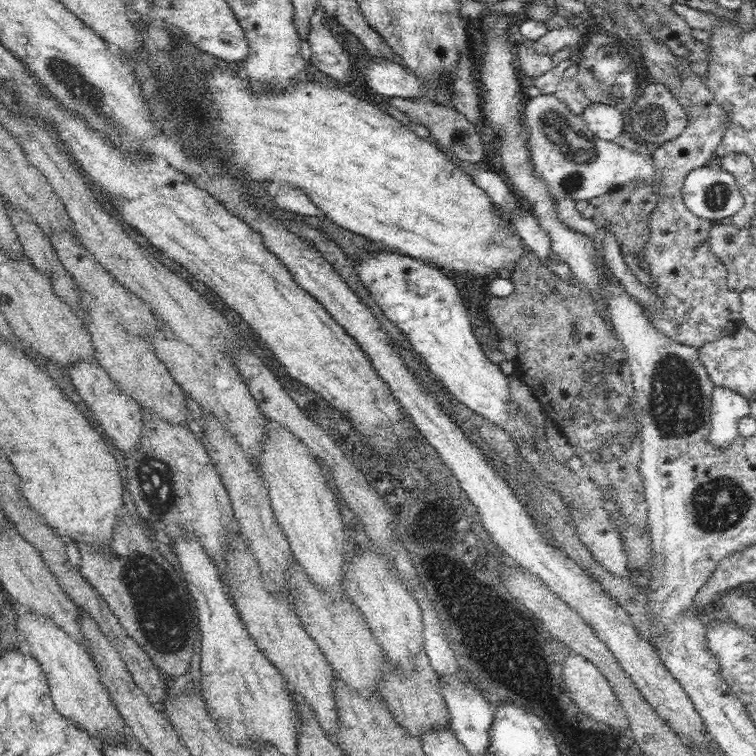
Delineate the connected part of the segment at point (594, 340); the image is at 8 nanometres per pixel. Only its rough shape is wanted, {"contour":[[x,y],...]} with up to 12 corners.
{"contour":[[529,250],[484,313],[514,374],[639,530],[627,354],[595,300]]}

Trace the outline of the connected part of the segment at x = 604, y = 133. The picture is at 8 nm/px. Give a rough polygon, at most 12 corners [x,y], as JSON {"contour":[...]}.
{"contour":[[590,102],[590,133],[612,141],[627,122],[616,106]]}

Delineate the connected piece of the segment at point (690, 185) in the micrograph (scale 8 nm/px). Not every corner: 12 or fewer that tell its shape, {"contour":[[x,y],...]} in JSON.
{"contour":[[715,163],[692,170],[682,196],[710,222],[744,206],[734,175]]}

